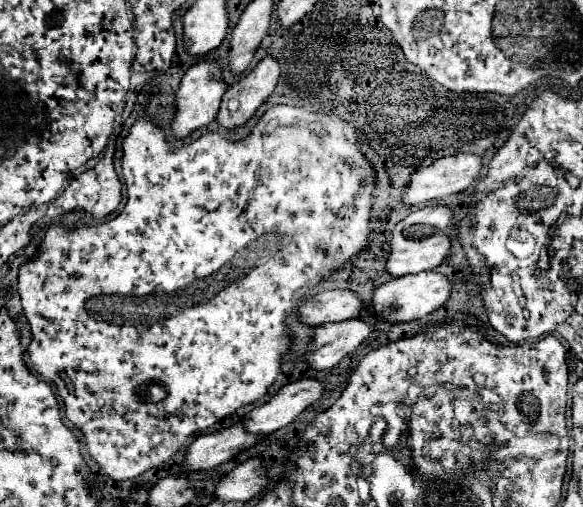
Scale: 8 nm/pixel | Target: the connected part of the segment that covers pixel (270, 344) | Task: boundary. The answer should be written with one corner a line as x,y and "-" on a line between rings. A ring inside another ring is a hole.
289,105
269,109
243,141
229,141
217,133
201,135
197,141
171,149
151,121
139,119
123,141
123,177
127,183
127,203
123,211
101,225
65,229
51,227
39,247
37,257
19,269
19,295
31,327
29,359
43,381
51,383
63,399
65,417
83,433
89,457
105,475
115,481
133,479
151,467
169,461
179,447
197,431
211,427
243,405
261,399
281,369
281,355
289,349
291,337
285,325
287,315
301,305
305,295
339,265
361,253
371,237
371,191
375,189
373,169
359,151
357,131
335,115
311,113

